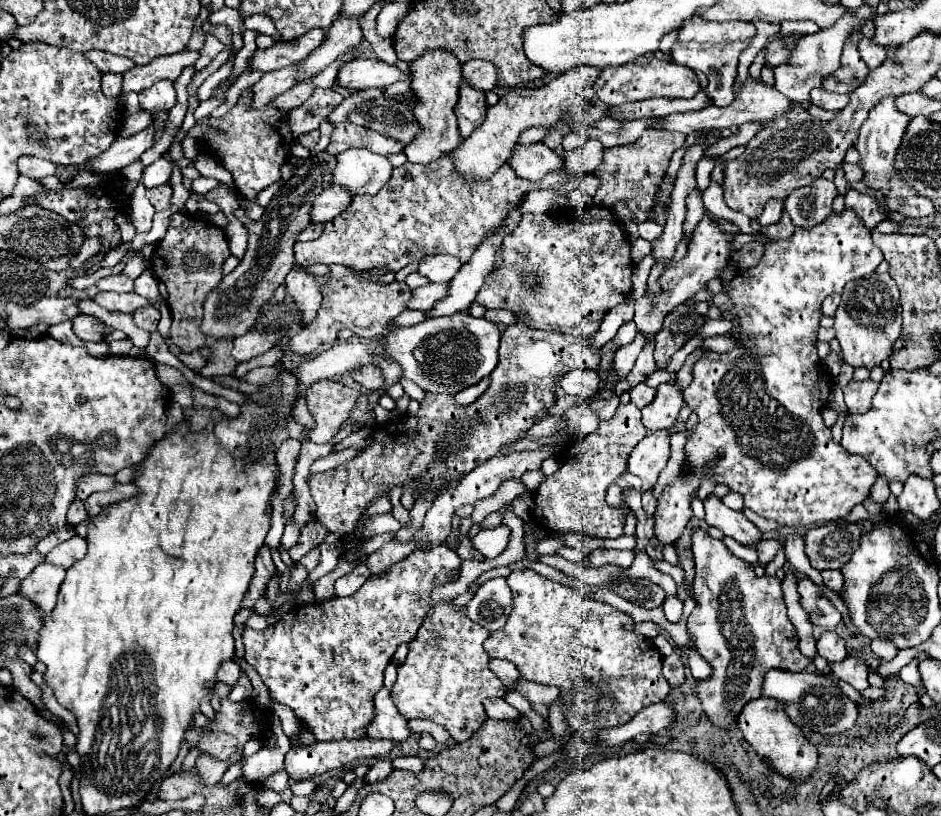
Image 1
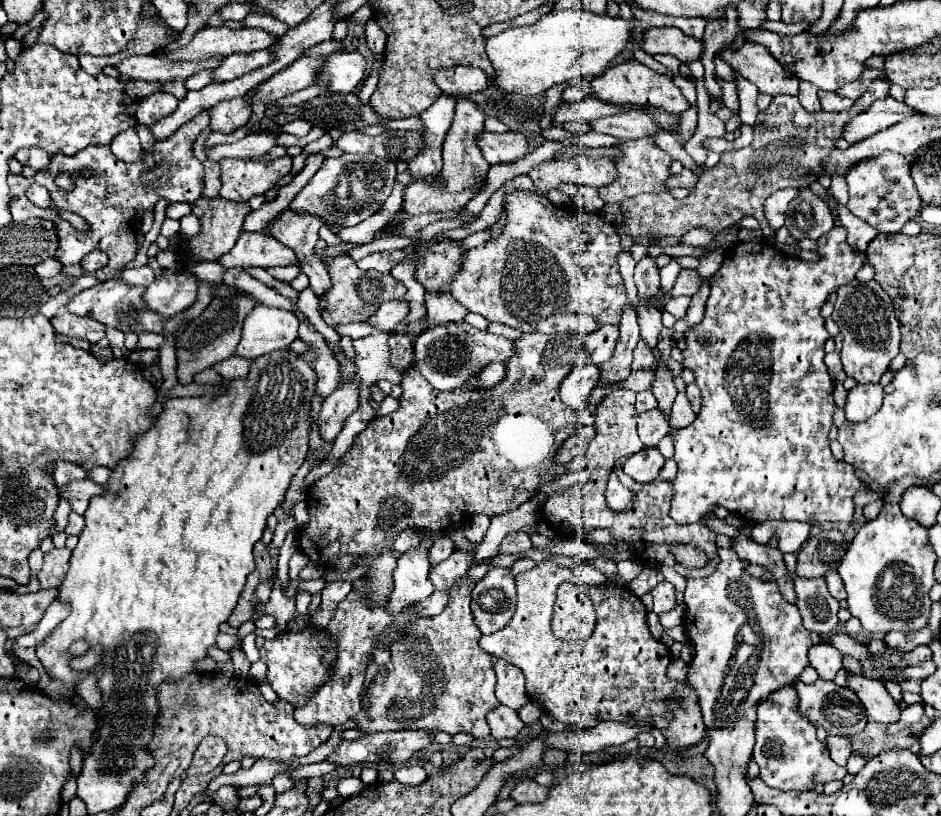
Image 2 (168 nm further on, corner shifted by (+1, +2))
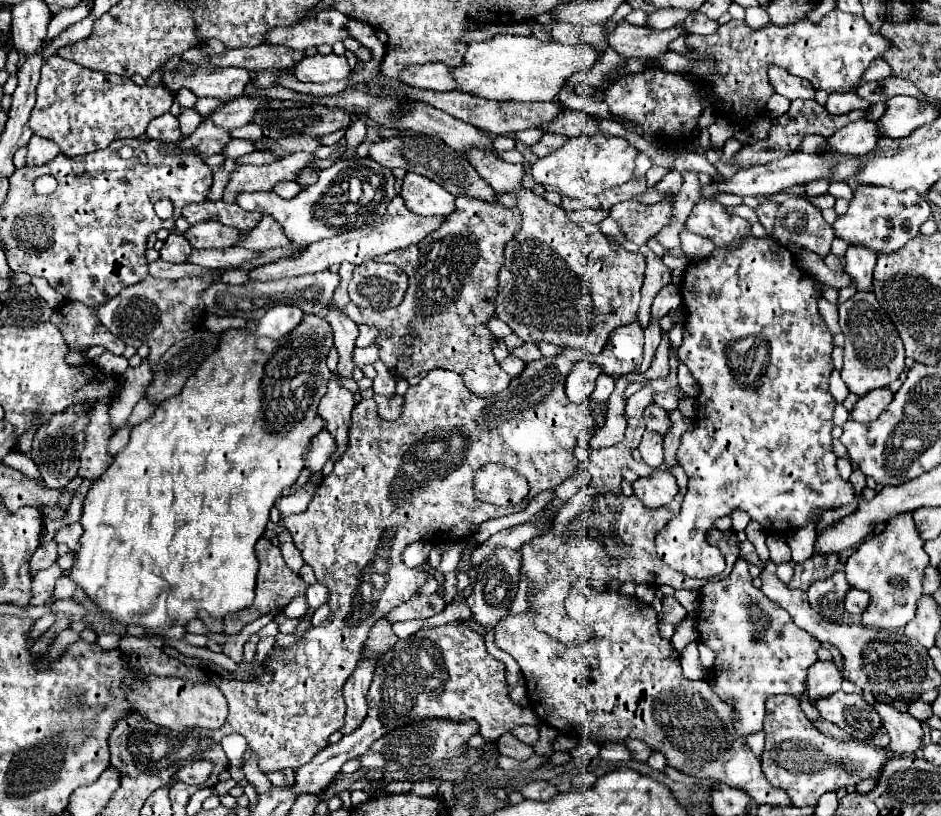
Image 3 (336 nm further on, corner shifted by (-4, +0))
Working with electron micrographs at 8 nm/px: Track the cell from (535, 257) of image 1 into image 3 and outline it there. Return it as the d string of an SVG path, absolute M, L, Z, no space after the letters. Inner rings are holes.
M470 148L470 152L464 152L464 158L496 192L516 192L516 206L522 212L522 228L504 252L506 262L500 270L498 280L496 318L506 322L512 332L524 342L550 342L556 346L580 348L588 354L602 352L610 332L618 326L630 324L638 314L646 268L644 256L640 252L626 252L624 248L618 248L616 252L596 224L574 224L566 218L566 212L560 206L546 202L544 196L538 196L530 190L522 190L522 164L508 164L500 160L492 150L482 152L482 148Z

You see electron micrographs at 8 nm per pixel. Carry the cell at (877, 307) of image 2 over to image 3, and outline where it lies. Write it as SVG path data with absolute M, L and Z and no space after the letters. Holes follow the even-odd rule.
M856 292L846 300L840 306L840 326L846 336L844 368L840 374L852 394L862 398L868 392L898 380L904 370L904 346L888 314L880 308L874 292Z

